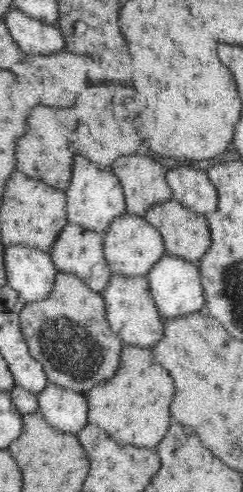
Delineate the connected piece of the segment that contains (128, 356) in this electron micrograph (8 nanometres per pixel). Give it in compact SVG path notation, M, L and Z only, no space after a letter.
M122 344L119 370L110 380L94 385L85 393L87 420L101 427L110 437L123 445L137 448L157 446L169 428L169 400L173 400L173 378L155 358L151 348Z

